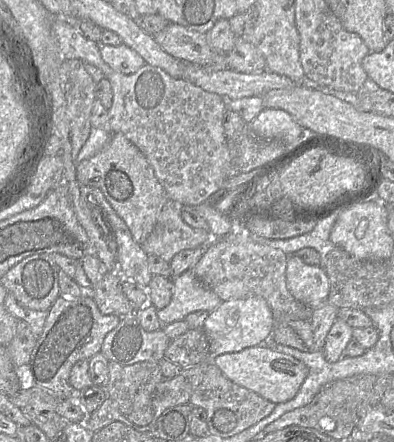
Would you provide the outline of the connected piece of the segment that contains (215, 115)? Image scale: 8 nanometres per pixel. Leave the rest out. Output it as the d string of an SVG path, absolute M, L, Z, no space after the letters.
M54 18L52 34L64 59L78 59L83 63L94 65L109 80L113 91L112 106L108 110L111 133L123 134L143 153L169 200L192 207L209 201L210 197L222 187L226 178L240 173L237 169L234 170L231 164L229 140L223 126L227 100L204 91L184 79L174 79L164 70L146 63L134 74L125 75L113 70L102 59L100 45L85 38L78 30L76 26L78 20L82 19Z

